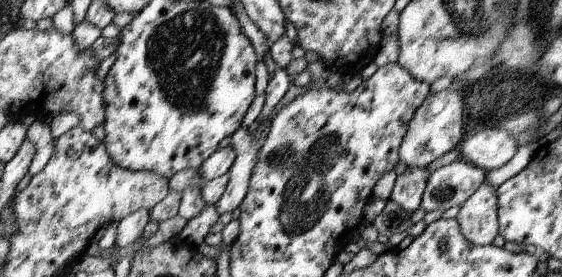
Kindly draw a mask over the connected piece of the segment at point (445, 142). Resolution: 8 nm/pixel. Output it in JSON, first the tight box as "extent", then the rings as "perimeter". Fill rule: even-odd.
{"extent":[401,87,464,167],"perimeter":[[[448,87],[435,94],[429,93],[409,123],[407,136],[401,145],[401,160],[409,167],[425,167],[443,154],[455,150],[464,138],[463,113],[463,92],[456,90],[455,87]]]}

